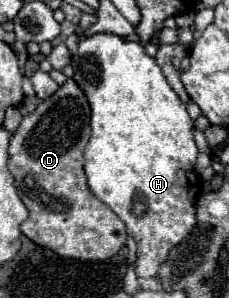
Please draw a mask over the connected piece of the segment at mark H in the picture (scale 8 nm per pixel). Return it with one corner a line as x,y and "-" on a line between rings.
94,34
94,36
84,36
78,42
78,54
72,58
74,64
74,80
78,82
78,86
82,86
90,108
92,108
92,116
90,116
90,128
92,128
92,136
90,142
84,150
84,172
86,172
86,180
88,180
88,188
92,190
92,194
102,200
104,204
108,204
116,216
126,224
126,232
128,236
132,236
138,244
138,258
136,258
136,270
140,278
152,278
158,274
160,264
166,262
168,252
172,250
172,246
180,244
186,236
190,236
192,228
196,226
196,200
200,196
200,190
196,190
198,186
198,178
192,172
194,164
196,164
196,156
198,156
198,146
194,142
192,130
194,130
194,120
188,116
186,112
186,104
178,98
178,94
170,88
170,84
166,82
160,66
156,64
154,58
150,58
144,48
138,42
124,42
120,36
116,34

